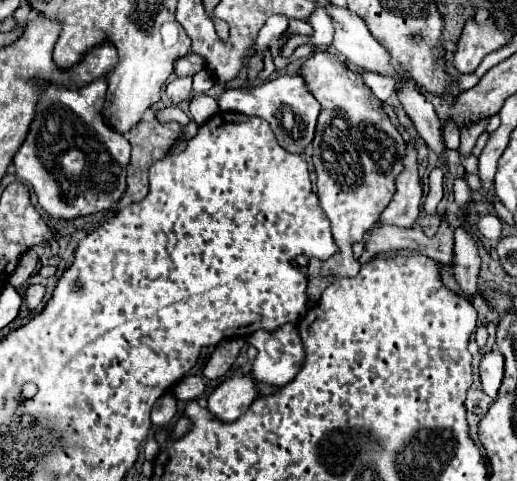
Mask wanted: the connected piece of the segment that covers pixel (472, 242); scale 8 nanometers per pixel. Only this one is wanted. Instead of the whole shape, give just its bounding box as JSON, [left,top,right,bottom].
[454,227,480,301]

